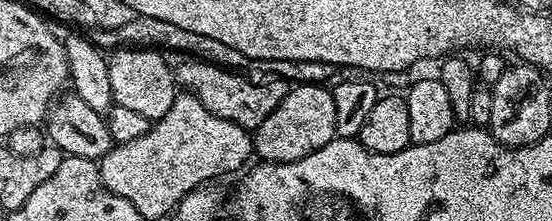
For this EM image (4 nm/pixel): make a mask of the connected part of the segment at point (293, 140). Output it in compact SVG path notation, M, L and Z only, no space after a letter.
M294 84L279 107L275 107L252 134L256 156L262 162L303 159L336 137L335 99L324 84Z

